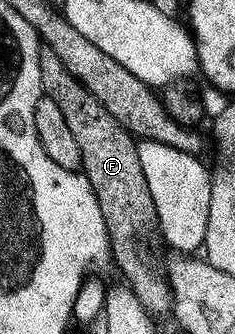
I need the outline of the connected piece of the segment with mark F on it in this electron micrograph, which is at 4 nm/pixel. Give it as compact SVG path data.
M43 46L39 49L39 65L41 66L41 82L43 91L61 106L61 114L65 114L65 122L69 122L69 130L73 138L77 138L77 146L81 146L83 162L82 175L91 185L103 221L107 227L107 239L111 242L110 259L115 260L119 272L126 285L131 288L141 306L151 318L163 316L172 311L171 288L167 284L166 275L151 265L147 254L147 227L157 220L155 203L151 197L151 187L145 182L143 167L139 161L136 137L120 126L117 118L65 70L61 58L53 54L53 50Z

